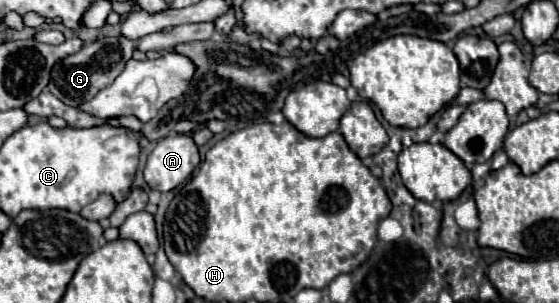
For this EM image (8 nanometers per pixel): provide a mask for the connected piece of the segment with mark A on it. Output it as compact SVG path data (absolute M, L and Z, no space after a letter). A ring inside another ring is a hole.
M190 134L166 136L148 156L144 180L152 190L170 192L194 172L196 164L200 164L200 156Z

